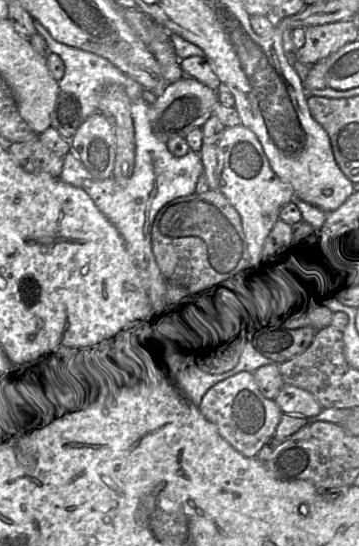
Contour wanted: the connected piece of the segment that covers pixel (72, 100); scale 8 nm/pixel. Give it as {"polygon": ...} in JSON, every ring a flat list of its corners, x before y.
{"polygon":[[60,91,52,112,51,127,65,140,71,140,82,123,82,108,78,98]]}

